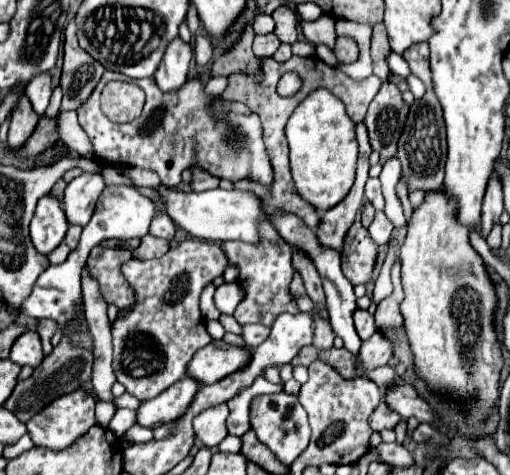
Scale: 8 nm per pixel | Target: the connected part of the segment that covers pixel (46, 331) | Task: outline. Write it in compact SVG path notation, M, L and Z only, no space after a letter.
M39 321L39 335L43 341L43 355L49 355L49 351L53 349L51 345L51 337L57 331L57 325L53 325L53 321Z

